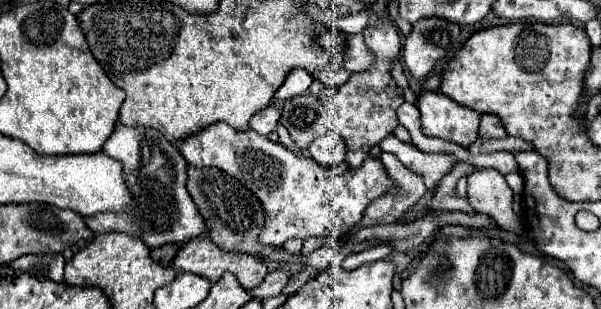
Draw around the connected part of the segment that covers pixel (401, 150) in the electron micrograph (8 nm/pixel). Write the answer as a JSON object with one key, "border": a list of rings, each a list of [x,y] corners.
{"border":[[[391,135],[389,139],[383,139],[379,146],[382,151],[395,153],[407,167],[411,167],[413,171],[423,175],[427,187],[437,187],[441,177],[447,175],[453,167],[453,157],[451,155],[421,153],[417,147],[399,141],[395,135]]]}

